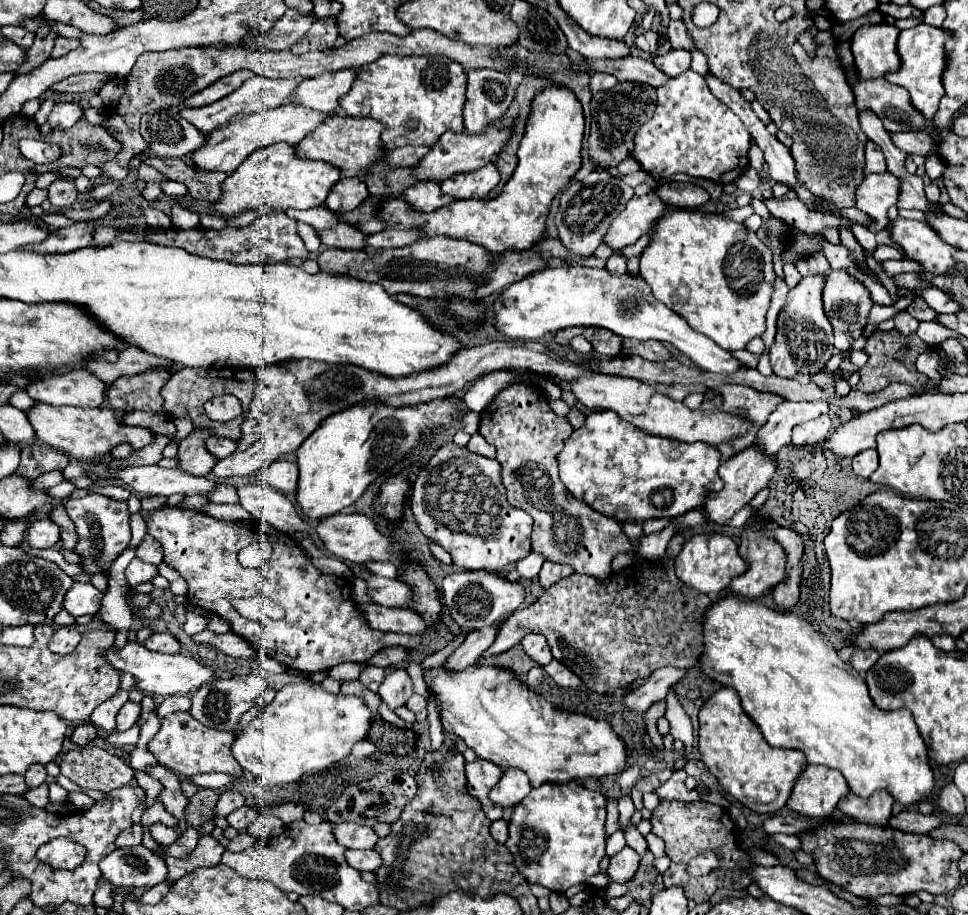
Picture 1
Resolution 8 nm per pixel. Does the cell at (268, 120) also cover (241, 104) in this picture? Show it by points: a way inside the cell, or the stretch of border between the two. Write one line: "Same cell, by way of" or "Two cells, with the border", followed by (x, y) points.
Two cells, with the border (206, 136), (228, 125), (232, 118), (262, 113), (263, 111), (288, 104)

